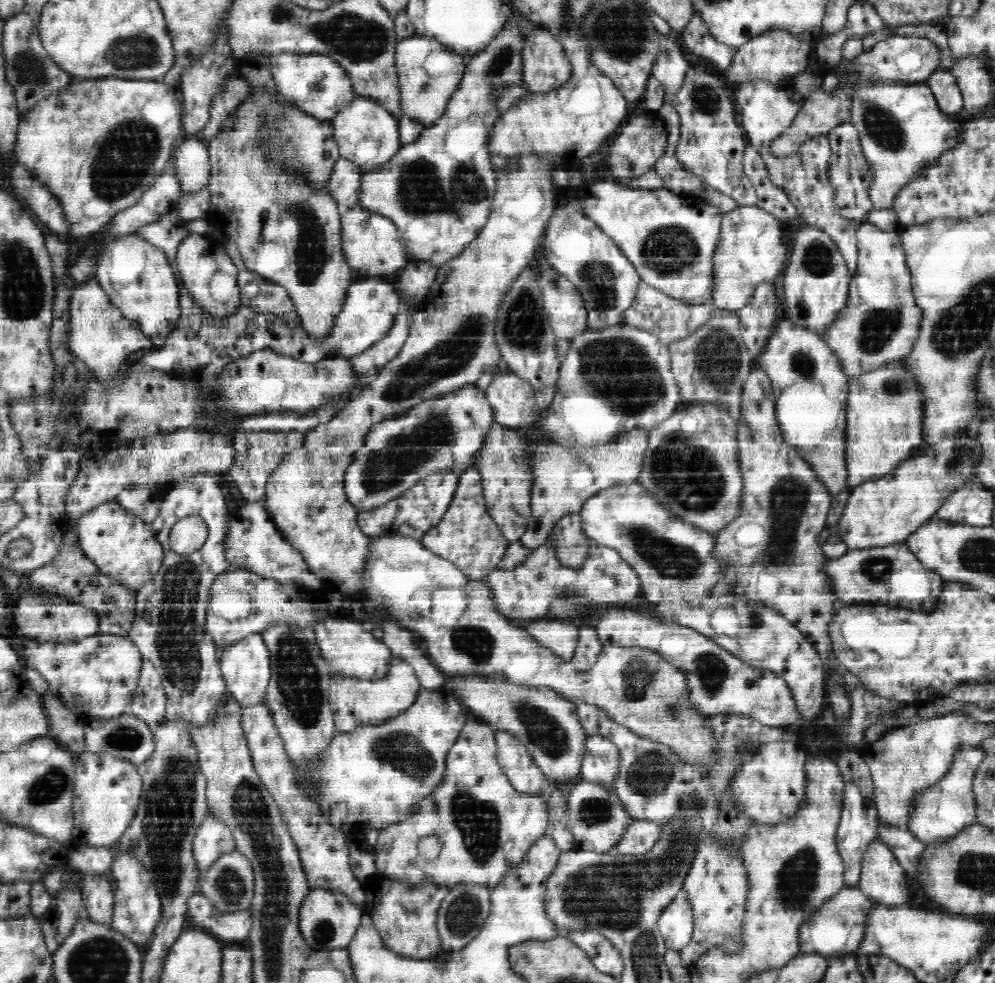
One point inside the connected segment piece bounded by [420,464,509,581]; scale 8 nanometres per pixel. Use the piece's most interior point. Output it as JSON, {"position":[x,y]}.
{"position":[467,535]}

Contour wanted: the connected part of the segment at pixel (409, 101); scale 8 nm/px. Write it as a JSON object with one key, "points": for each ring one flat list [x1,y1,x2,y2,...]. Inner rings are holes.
{"points":[[418,34,398,41,395,53,402,112,426,128,444,114,448,101,458,90,467,67,464,58,439,42]]}

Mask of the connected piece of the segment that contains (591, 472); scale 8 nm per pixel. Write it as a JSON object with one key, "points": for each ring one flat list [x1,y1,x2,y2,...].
{"points":[[633,429,626,432,622,438,618,436,615,441,608,444,586,447,551,444,546,440,532,440,532,469,533,489,531,490,531,519,526,532,519,542,526,550,534,550,547,542,552,529,564,515,579,513,584,502,601,491,617,485,630,485,638,481,644,454,648,450,649,432,644,429]]}

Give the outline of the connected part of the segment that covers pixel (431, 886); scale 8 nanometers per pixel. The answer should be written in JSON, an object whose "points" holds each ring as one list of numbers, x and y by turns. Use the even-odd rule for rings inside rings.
{"points":[[396,882,396,886,376,884,374,886,374,902,378,900,376,908,372,912,372,908,367,906,366,912,380,933,380,938,392,952,404,957,428,959,442,950,436,922,442,902,444,902,448,892,448,887,431,882,423,883,422,886,408,886,408,883,398,882],[404,896,406,896,406,904,404,904],[380,898,382,898,382,904,380,904]]}

